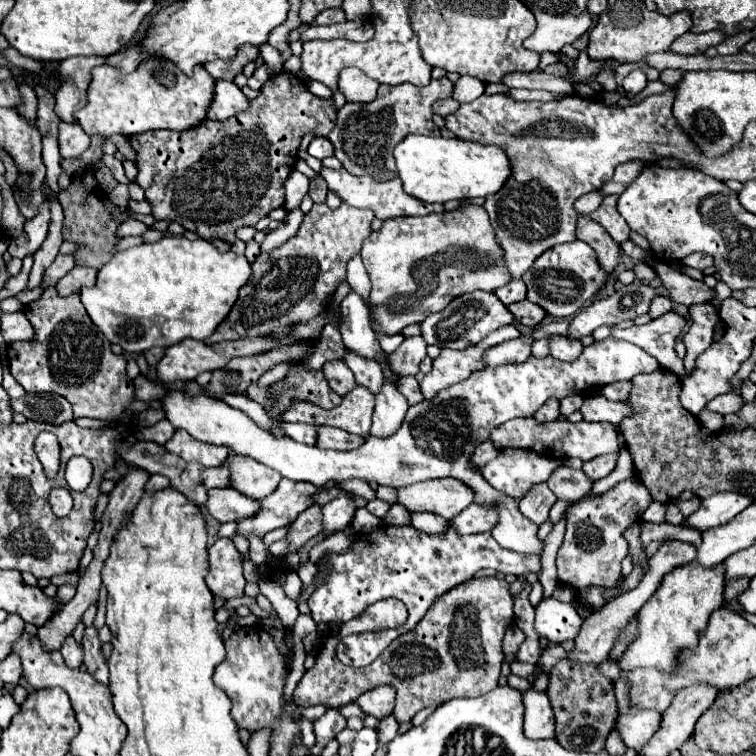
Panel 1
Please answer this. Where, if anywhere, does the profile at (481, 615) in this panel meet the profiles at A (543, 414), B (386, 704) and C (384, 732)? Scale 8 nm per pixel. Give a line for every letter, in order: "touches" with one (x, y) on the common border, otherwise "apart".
A: apart
B: touches (378, 686)
C: touches (396, 718)

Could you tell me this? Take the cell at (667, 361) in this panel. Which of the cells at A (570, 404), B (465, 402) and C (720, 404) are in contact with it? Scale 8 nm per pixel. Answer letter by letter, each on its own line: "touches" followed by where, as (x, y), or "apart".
A: apart
B: touches (638, 346)
C: apart

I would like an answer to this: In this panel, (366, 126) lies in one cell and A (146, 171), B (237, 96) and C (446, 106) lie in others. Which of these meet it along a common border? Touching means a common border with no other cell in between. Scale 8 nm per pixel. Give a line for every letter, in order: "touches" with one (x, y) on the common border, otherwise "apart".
A: touches (333, 125)
B: apart
C: touches (438, 100)

